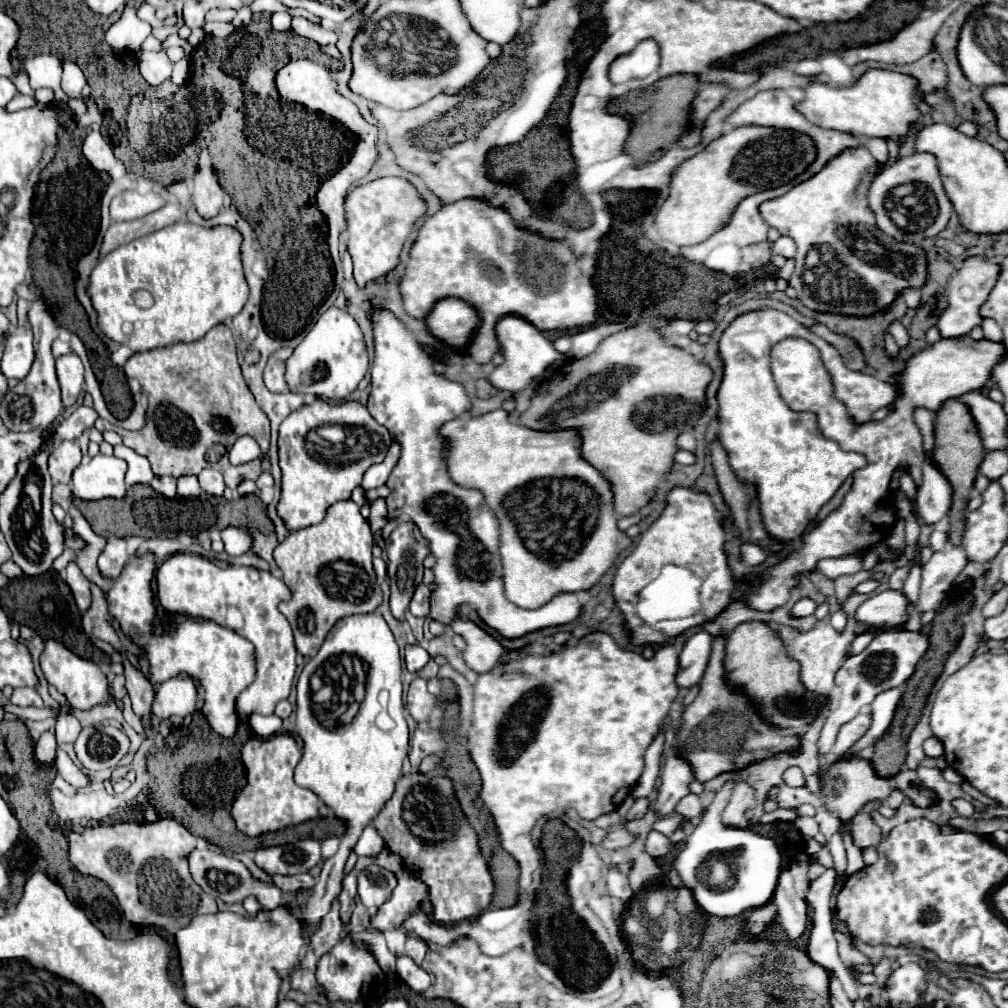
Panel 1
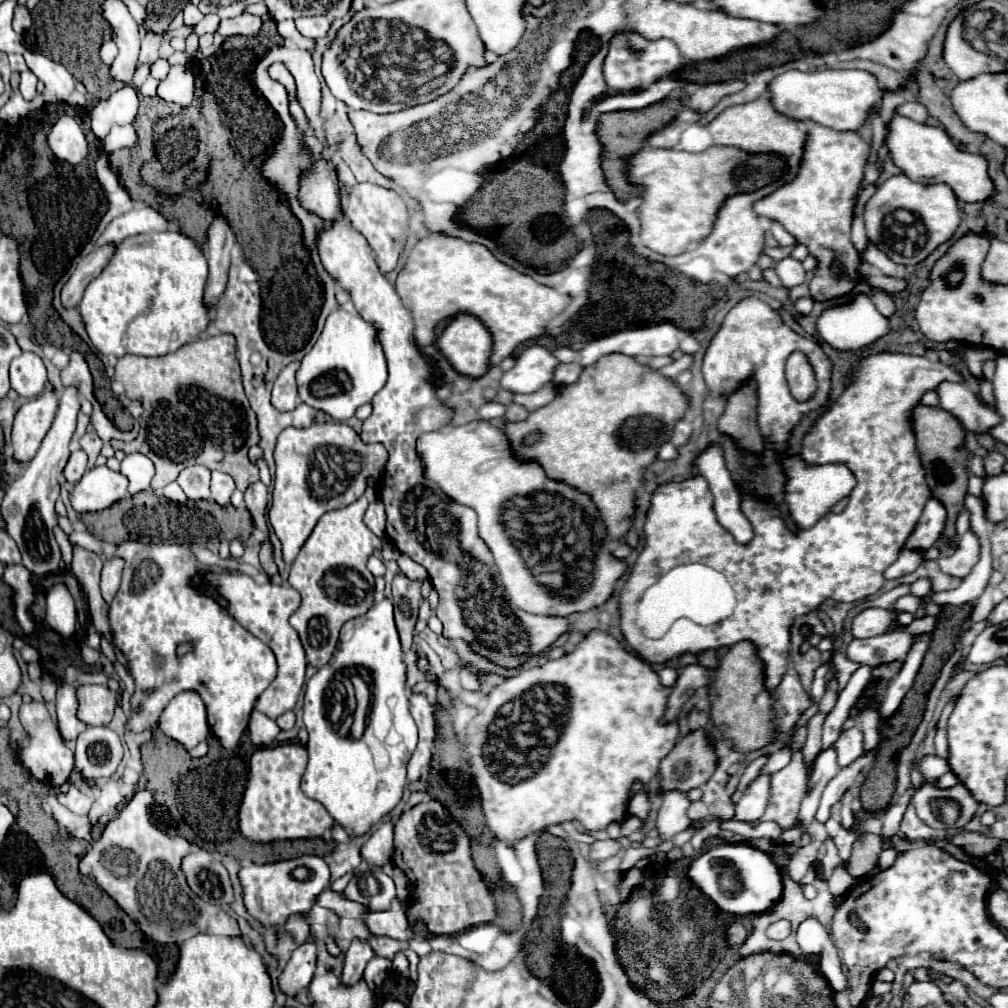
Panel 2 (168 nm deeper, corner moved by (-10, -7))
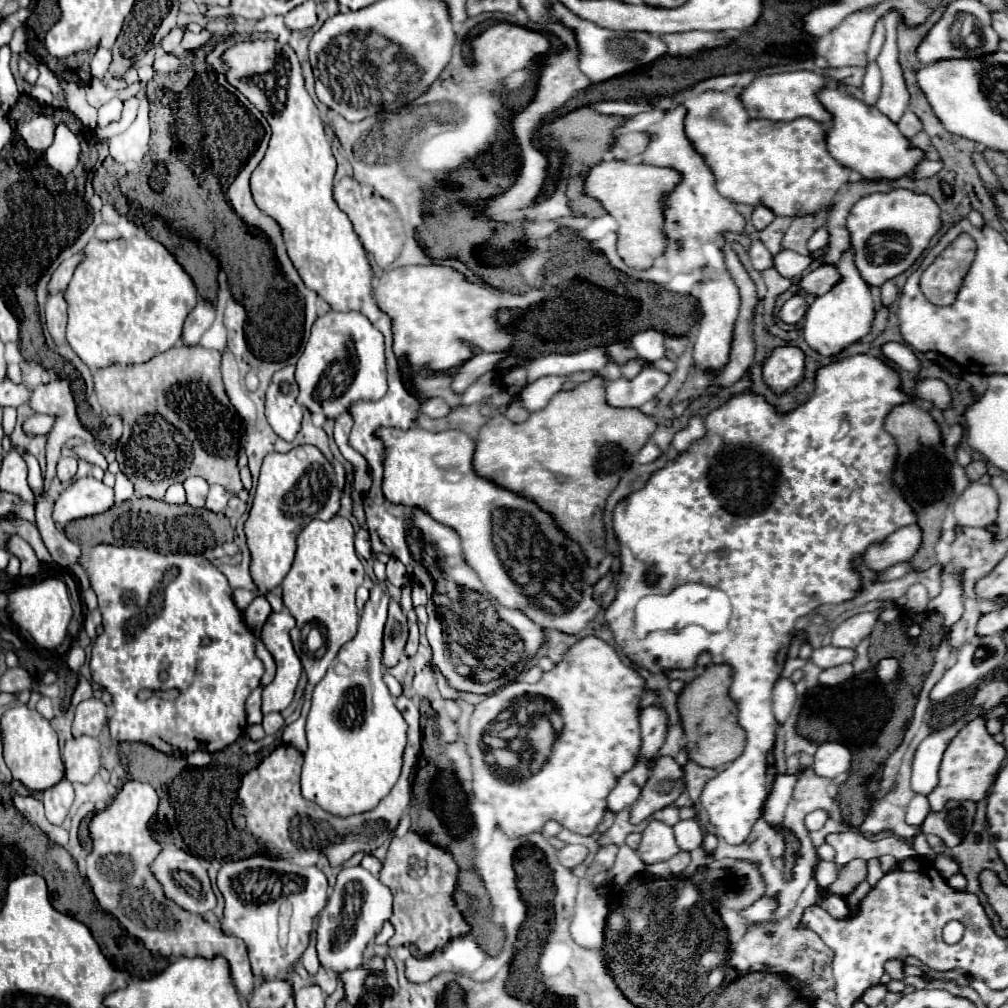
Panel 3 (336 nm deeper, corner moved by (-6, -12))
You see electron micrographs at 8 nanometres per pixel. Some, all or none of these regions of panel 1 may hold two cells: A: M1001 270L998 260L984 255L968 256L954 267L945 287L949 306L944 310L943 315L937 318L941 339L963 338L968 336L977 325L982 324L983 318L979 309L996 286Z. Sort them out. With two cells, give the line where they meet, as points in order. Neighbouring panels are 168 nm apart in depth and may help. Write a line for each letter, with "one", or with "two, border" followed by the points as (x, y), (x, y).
A: one

